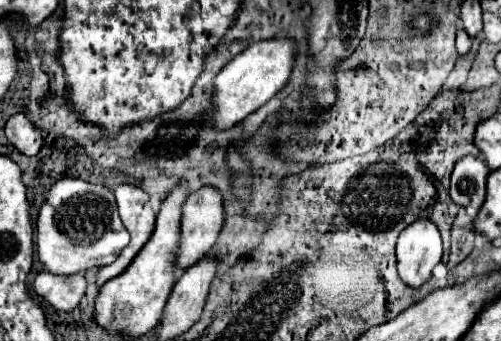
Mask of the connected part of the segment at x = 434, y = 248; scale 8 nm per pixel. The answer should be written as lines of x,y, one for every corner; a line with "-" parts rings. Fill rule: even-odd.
430,220
412,222
398,236
398,276
410,288
420,288
442,258
442,238

